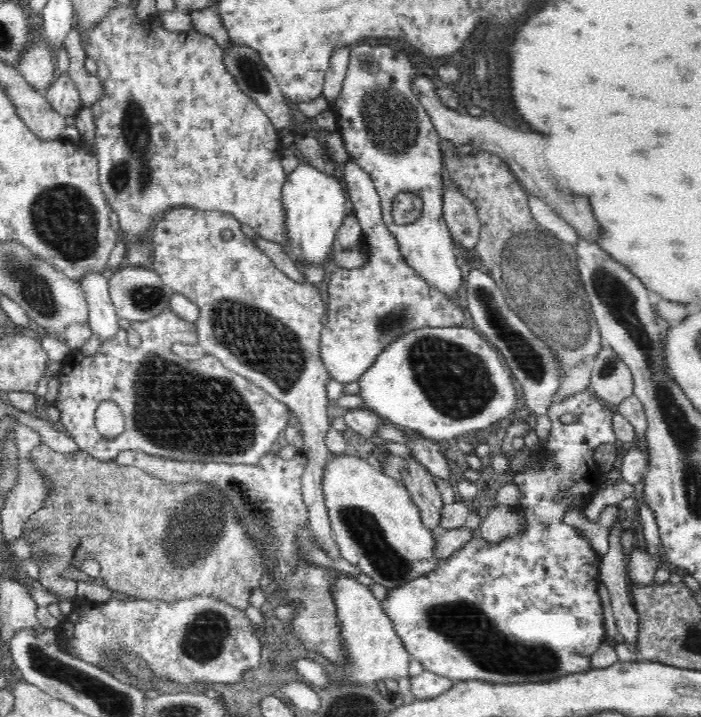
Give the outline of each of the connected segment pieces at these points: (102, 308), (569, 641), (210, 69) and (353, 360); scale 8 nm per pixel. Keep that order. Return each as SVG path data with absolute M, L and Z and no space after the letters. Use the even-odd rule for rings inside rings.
M100 272L84 274L79 281L89 307L89 326L101 344L112 340L120 330L117 313L109 297L109 280Z
M580 392L560 404L549 406L552 434L544 442L544 448L560 470L552 470L546 462L542 462L534 470L530 466L526 472L512 474L511 482L518 485L522 493L522 500L514 505L524 521L524 530L518 536L499 543L477 543L472 539L447 559L438 562L426 576L419 576L411 583L390 590L381 602L384 614L388 615L404 643L405 651L418 659L424 670L456 683L477 679L496 684L524 684L527 681L559 680L564 675L592 669L590 658L602 638L606 638L602 602L596 594L601 560L598 560L588 540L578 536L572 526L562 522L562 518L570 504L584 504L594 496L594 492L599 492L602 471L598 470L594 459L595 451L604 445L614 445L617 440L612 432L612 410L604 403L596 394ZM570 412L578 415L578 422L561 422L560 416ZM556 494L564 500L554 502Z
M113 6L100 21L96 21L81 32L85 56L90 56L98 62L96 77L104 85L104 96L92 104L92 111L96 131L94 140L98 155L99 184L103 188L108 207L118 216L122 233L132 234L132 236L144 235L152 226L156 214L170 210L172 206L190 206L192 209L196 208L197 211L218 211L221 214L232 215L241 224L251 226L259 237L281 244L286 249L289 244L289 229L286 225L287 210L284 209L283 186L287 174L278 156L281 145L280 134L276 132L276 127L270 122L259 104L256 104L256 101L252 100L235 83L235 77L226 68L223 50L218 43L212 37L200 34L198 31L189 31L187 34L187 36L178 36L176 32L168 32L160 28L158 20L134 24L134 8L126 8L126 6L120 6L120 8Z
M352 158L347 160L344 180L348 185L347 196L350 196L353 214L361 224L362 236L366 238L370 250L368 250L368 260L360 268L347 269L340 267L331 276L328 282L328 305L327 320L321 334L320 344L323 363L330 372L331 380L342 383L357 381L362 373L365 373L374 361L379 358L379 354L401 334L409 330L426 327L453 327L462 326L464 315L458 308L456 302L444 300L440 294L440 289L428 283L426 279L408 263L406 257L399 251L400 244L388 229L386 221L381 213L381 199L375 190L372 180L366 175L362 168L356 166Z

